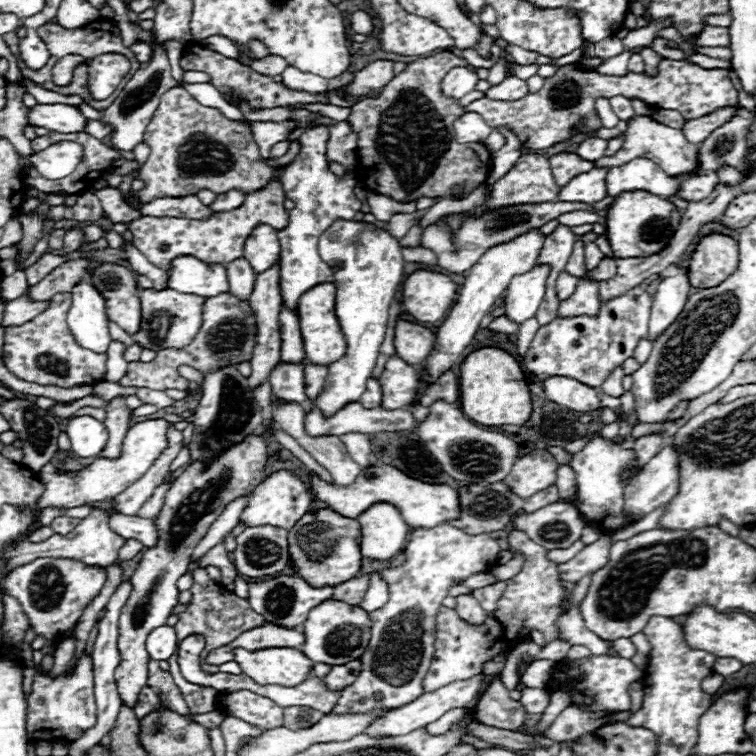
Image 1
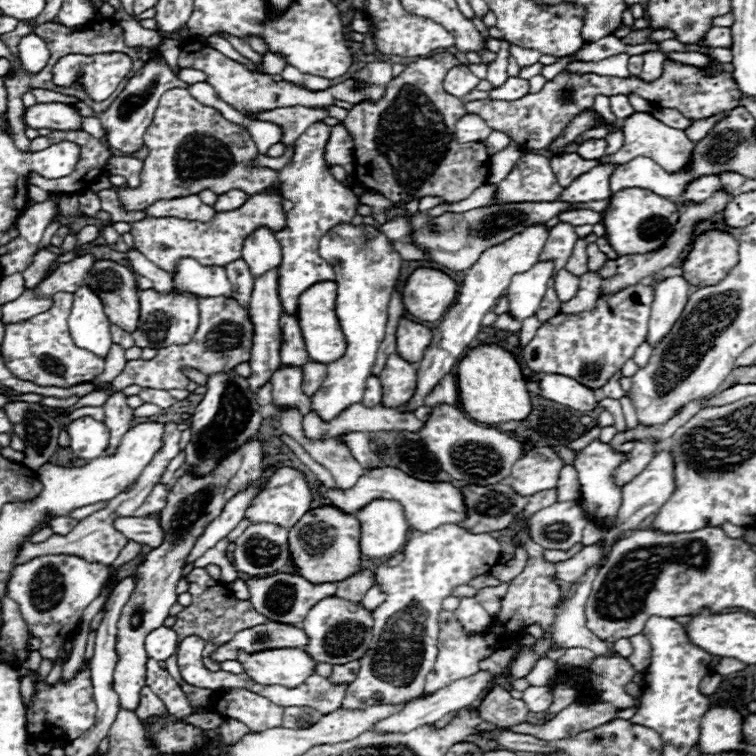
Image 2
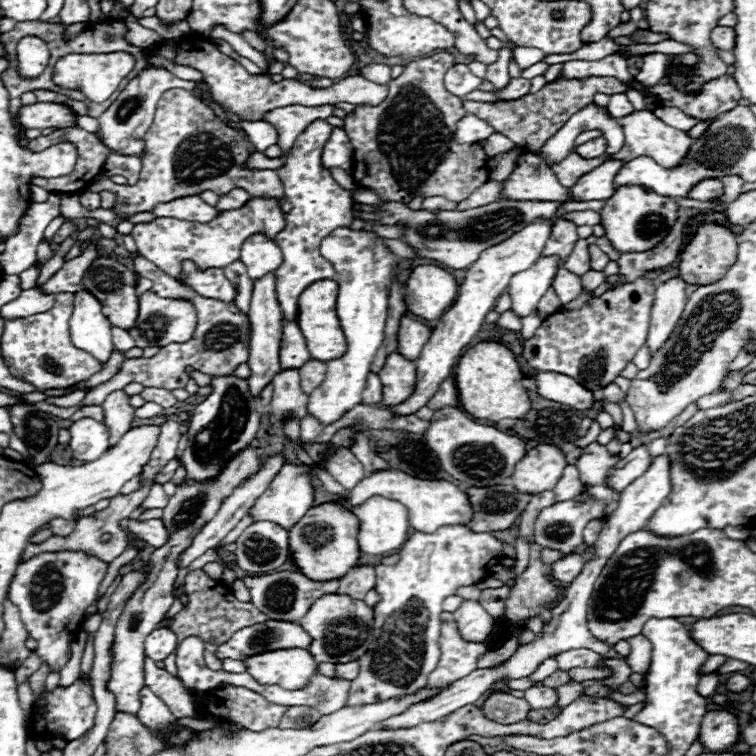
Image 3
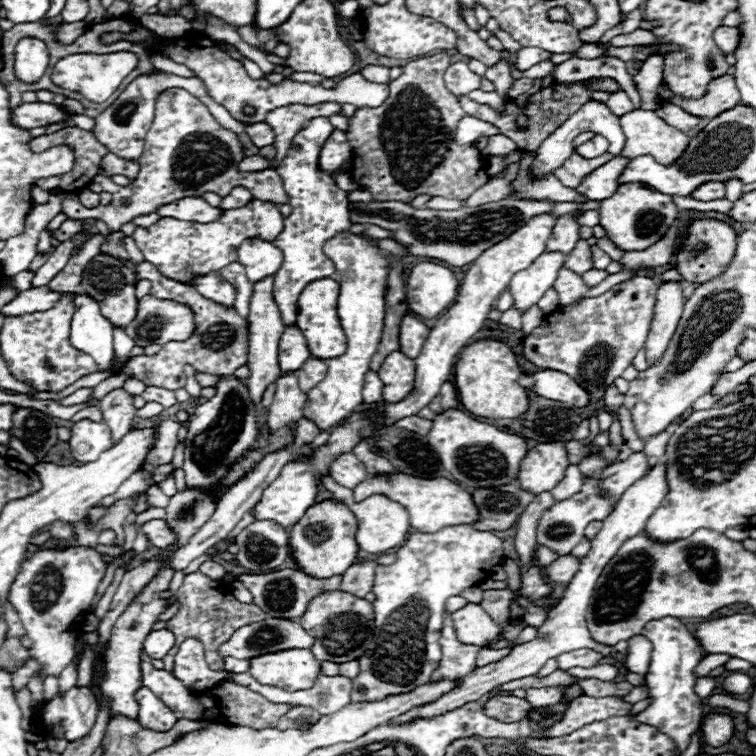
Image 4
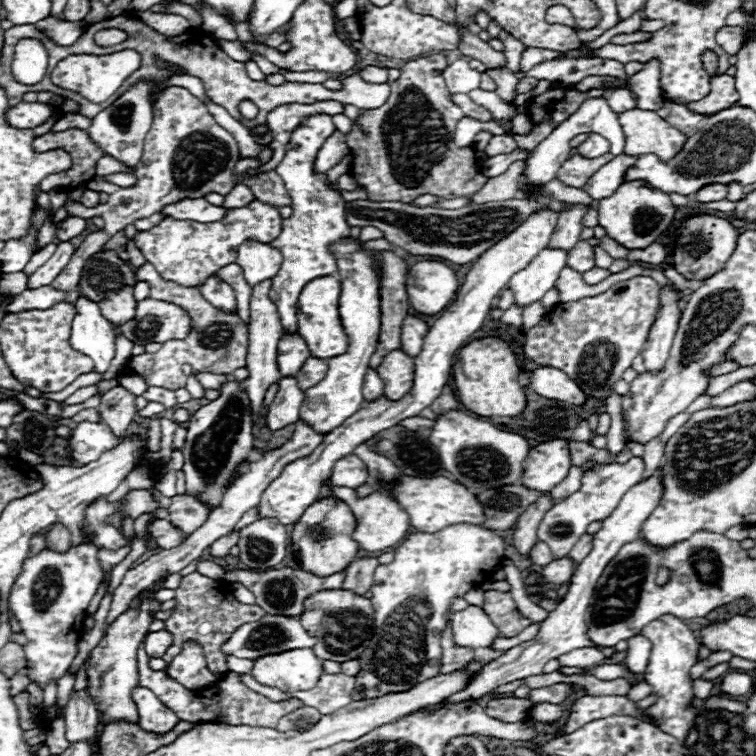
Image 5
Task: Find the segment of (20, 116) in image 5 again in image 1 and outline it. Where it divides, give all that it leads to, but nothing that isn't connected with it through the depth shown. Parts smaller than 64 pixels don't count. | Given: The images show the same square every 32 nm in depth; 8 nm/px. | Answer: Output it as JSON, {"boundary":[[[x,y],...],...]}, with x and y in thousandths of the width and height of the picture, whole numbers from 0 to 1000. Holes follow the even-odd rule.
{"boundary":[[[50,138],[37,148],[37,161],[42,167],[58,167],[82,177],[114,172],[114,156],[106,143],[90,138]]]}

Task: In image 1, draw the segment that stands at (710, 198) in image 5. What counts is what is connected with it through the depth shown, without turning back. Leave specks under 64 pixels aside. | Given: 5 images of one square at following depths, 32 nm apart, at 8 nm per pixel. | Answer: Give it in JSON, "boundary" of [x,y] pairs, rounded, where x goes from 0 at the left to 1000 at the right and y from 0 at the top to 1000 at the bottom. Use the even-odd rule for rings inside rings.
{"boundary":[[[947,228],[939,230],[929,230],[929,233],[915,233],[910,235],[905,243],[899,243],[899,262],[910,265],[910,267],[921,267],[921,265],[931,265],[939,259],[939,254],[944,251],[950,241]]]}

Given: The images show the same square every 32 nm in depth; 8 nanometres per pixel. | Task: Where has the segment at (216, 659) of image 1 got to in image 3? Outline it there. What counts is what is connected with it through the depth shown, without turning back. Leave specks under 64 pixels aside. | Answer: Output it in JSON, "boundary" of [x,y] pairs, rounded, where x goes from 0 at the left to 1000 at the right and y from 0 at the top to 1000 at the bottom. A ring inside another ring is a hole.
{"boundary":[[[354,820],[349,825],[336,825],[312,836],[299,852],[286,860],[286,870],[299,873],[317,868],[333,868],[354,860],[373,860],[373,857],[407,857],[410,841],[402,836],[399,828],[386,823]]]}

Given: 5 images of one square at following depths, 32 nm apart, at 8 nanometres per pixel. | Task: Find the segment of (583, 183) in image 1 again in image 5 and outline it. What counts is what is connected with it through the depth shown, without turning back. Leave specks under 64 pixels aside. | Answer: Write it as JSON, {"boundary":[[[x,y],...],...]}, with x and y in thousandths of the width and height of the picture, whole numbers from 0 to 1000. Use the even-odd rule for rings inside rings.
{"boundary":[[[815,206],[799,222],[794,222],[794,228],[788,228],[788,233],[783,233],[783,238],[778,238],[778,243],[772,243],[770,251],[778,254],[783,265],[796,265],[796,262],[810,259],[815,249],[823,243],[825,228],[839,214],[841,214],[839,206]]]}

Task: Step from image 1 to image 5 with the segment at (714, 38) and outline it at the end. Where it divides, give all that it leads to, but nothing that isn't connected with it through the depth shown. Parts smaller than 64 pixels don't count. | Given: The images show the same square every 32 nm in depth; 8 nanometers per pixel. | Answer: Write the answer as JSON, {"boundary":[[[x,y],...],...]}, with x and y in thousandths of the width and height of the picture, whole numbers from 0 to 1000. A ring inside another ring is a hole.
{"boundary":[[[958,34],[952,45],[947,45],[947,56],[963,69],[963,71],[974,71],[981,58],[984,58],[984,37],[979,34]]]}

